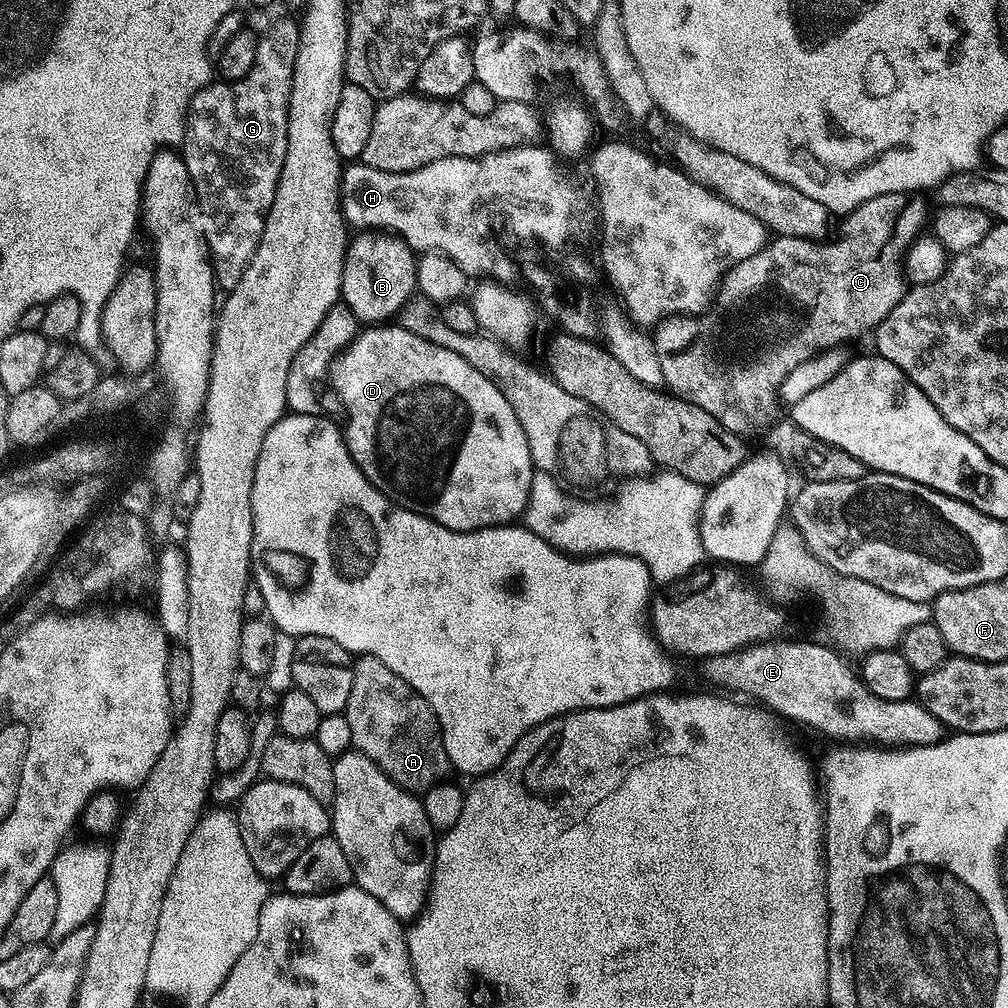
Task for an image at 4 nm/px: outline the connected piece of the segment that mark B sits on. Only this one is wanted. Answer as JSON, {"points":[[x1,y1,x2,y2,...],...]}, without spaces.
{"points":[[364,230,353,235,348,241,348,251,344,254,344,269,342,270,342,286,340,295,347,311,356,315,357,321,372,326,377,322,387,321,395,317,401,305,416,291,416,265,418,256,407,242,387,230]]}

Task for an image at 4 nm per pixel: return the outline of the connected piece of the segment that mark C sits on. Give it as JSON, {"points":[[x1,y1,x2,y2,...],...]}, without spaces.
{"points":[[891,192,870,198,870,202,862,202,862,206,843,217,840,238,830,244,793,236,776,236,773,244,771,241,766,256,772,259,770,267,778,274,780,284,784,284,784,288,812,288,816,316,812,316,812,328,808,328,808,336,812,336,812,340,808,340,808,348,822,352,826,348,847,345,847,340,863,332,871,333,876,325,883,322,886,314,898,306,906,291,904,259,914,241,925,231,924,223,930,220,924,198,923,195,906,192]]}

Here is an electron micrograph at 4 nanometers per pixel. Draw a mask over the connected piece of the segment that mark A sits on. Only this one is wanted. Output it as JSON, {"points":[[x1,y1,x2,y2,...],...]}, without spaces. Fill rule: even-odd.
{"points":[[363,654,355,657,352,665,350,698,342,715,350,724,352,748,370,758,370,762,379,766,396,785,406,789,407,792,423,794,441,783,447,777,444,775,450,772,446,746,444,739,440,737,440,723,436,721,436,715,428,700,422,698,422,694,415,692,398,674,394,674,394,670,390,670,390,666,386,666,378,658]]}

